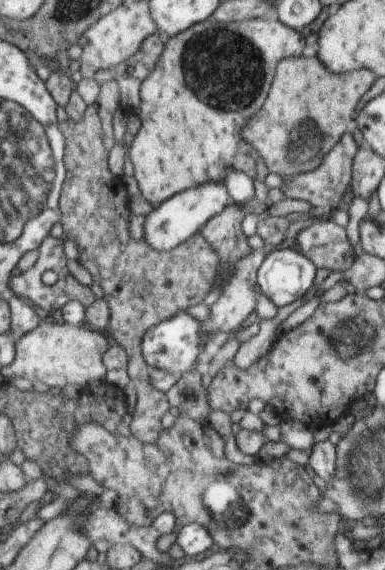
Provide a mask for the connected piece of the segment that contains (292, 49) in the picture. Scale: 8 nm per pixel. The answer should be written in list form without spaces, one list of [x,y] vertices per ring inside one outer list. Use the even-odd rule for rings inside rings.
[[[215,17],[193,26],[186,33],[171,37],[158,68],[155,68],[142,85],[142,129],[131,146],[131,160],[141,194],[155,208],[191,189],[209,182],[227,182],[227,172],[239,170],[249,178],[259,174],[259,152],[245,142],[242,130],[247,120],[265,102],[265,82],[273,82],[275,68],[283,58],[299,57],[306,46],[300,32],[287,28],[279,20],[251,19],[243,22],[217,22]]]

